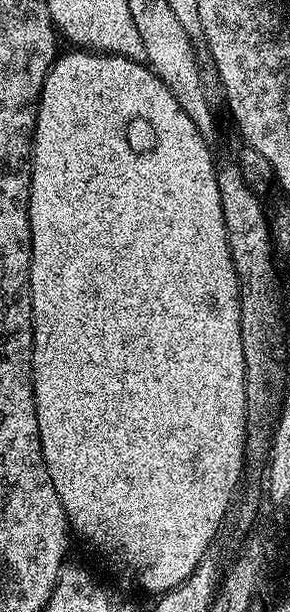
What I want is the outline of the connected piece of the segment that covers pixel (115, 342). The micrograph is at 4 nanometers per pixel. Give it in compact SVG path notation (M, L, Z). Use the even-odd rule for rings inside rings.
M70 48L70 49L67 49L67 51L68 51L68 52L67 52L67 54L65 54L65 52L62 52L62 53L59 53L59 54L58 54L58 55L57 55L57 57L55 57L55 59L54 59L54 62L53 62L53 63L52 63L52 65L50 65L50 71L49 71L49 72L48 72L48 76L47 76L47 77L46 77L46 79L45 79L45 80L44 80L44 88L43 88L43 89L42 89L42 94L41 94L41 96L39 96L39 97L38 97L38 119L37 119L37 120L36 120L36 124L35 124L35 125L34 125L34 148L33 148L33 151L32 151L32 153L31 153L31 156L30 156L30 307L31 307L31 308L32 308L32 324L33 324L33 325L34 325L34 351L33 351L33 352L32 352L32 360L31 360L31 361L30 361L30 368L31 368L31 371L32 371L32 373L33 373L33 376L34 376L34 403L35 403L35 404L36 404L36 420L37 420L37 421L38 421L38 427L39 427L39 428L40 428L40 448L41 448L41 449L42 449L42 451L43 451L43 452L44 452L44 464L45 464L45 465L46 465L46 467L47 467L47 468L48 468L48 476L52 476L52 484L53 484L53 485L54 485L54 487L55 487L55 488L56 488L56 496L60 496L60 504L64 504L64 512L65 512L65 513L66 513L66 520L67 520L67 522L69 522L69 523L70 523L70 529L71 529L71 531L73 531L73 533L74 533L74 534L75 534L75 535L77 535L77 537L78 537L78 534L79 534L79 536L80 536L80 537L82 537L82 538L83 538L83 540L84 540L84 541L86 541L86 542L91 542L91 544L92 544L92 545L94 545L94 546L95 546L95 548L96 548L96 549L98 549L98 550L99 550L99 552L100 552L100 553L102 553L102 554L111 554L111 556L112 556L112 557L114 557L114 558L119 558L119 560L120 560L120 561L122 561L122 562L123 562L123 564L124 564L124 565L126 565L126 566L127 566L127 568L128 568L128 569L130 569L130 570L131 570L131 572L132 572L132 573L134 573L134 574L135 574L135 576L136 576L136 577L138 577L138 582L139 582L139 584L140 584L140 585L142 585L142 586L143 586L143 588L144 588L144 589L146 589L146 590L147 590L147 592L148 592L148 593L150 593L150 594L154 594L154 595L153 595L153 596L161 596L161 595L163 595L163 594L166 594L166 593L167 593L167 592L169 592L169 590L171 590L171 589L172 589L172 588L176 588L176 587L177 587L177 586L179 586L179 585L180 585L180 584L184 584L184 580L188 580L188 576L192 576L192 572L193 572L193 571L194 571L194 569L195 569L195 568L196 568L196 564L200 564L200 560L201 560L201 559L202 559L202 557L204 557L204 556L205 556L205 554L206 554L206 553L207 553L207 552L208 552L208 551L210 551L210 549L211 549L211 548L212 548L212 547L213 547L213 546L214 546L214 545L215 545L215 543L214 543L214 537L216 537L216 536L217 536L217 534L218 534L218 529L220 529L220 528L221 528L221 526L222 526L222 521L224 521L224 520L225 520L225 518L226 518L226 513L228 513L228 512L229 512L229 510L230 510L230 513L231 513L231 510L232 510L232 503L233 503L233 502L234 502L234 501L235 501L235 498L236 498L236 495L237 495L237 494L238 494L238 493L239 493L239 490L238 490L238 481L240 481L240 480L241 480L241 478L242 478L242 466L243 466L243 467L244 467L244 463L245 463L245 462L246 462L246 393L245 393L245 392L244 392L244 344L243 344L243 343L242 343L242 333L241 333L241 332L240 332L240 304L239 304L239 303L238 303L238 299L239 299L239 297L240 297L240 291L239 291L239 289L238 289L238 273L237 273L237 272L236 272L236 268L235 268L235 267L234 267L234 261L233 261L233 260L232 260L232 252L231 252L231 251L230 251L230 245L229 245L229 244L228 244L228 236L227 236L227 235L226 235L226 225L225 225L225 224L224 224L224 212L223 212L223 211L222 211L222 205L221 205L221 204L220 204L220 188L219 188L219 187L218 187L218 170L217 170L217 169L216 169L216 165L215 165L215 166L214 166L214 158L213 158L213 156L212 156L212 155L210 155L210 154L213 154L213 153L212 153L212 148L211 148L211 146L209 146L209 145L208 145L208 144L206 144L206 143L205 143L205 142L204 142L204 139L203 139L203 137L201 137L201 136L200 136L200 134L199 134L199 132L198 132L198 131L197 131L197 130L196 130L196 126L195 126L195 124L192 124L192 122L191 122L191 121L190 121L190 120L188 120L188 115L187 115L187 113L185 113L185 112L184 112L184 111L183 111L183 109L182 109L182 108L180 108L180 105L178 105L178 104L177 104L177 102L176 102L176 99L175 99L175 97L174 97L174 96L172 96L172 92L170 92L170 91L169 91L169 90L168 90L168 88L167 88L167 87L166 87L166 86L165 86L165 85L164 85L164 84L163 84L163 83L162 83L162 82L161 82L161 81L160 81L160 80L159 80L159 79L158 79L158 78L157 78L157 76L156 76L156 75L155 75L155 74L154 74L154 73L153 73L153 71L152 71L152 70L151 70L151 69L150 69L150 67L149 67L149 66L148 66L148 65L146 65L146 64L143 64L143 63L140 63L140 62L133 62L133 61L132 61L132 60L128 60L128 59L127 59L127 58L125 58L125 57L124 57L124 56L116 56L116 55L115 55L115 54L95 54L95 53L93 53L93 52L91 52L91 51L88 51L88 50L80 50L80 49L77 49L77 48Z

